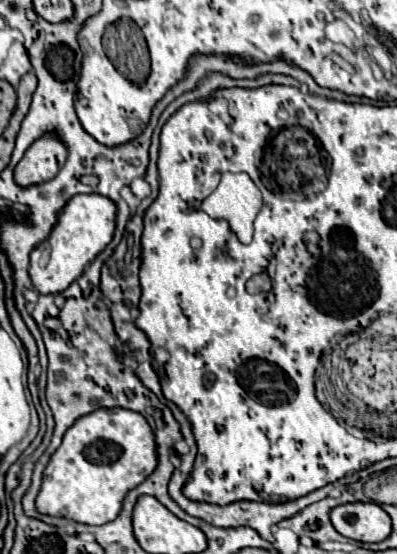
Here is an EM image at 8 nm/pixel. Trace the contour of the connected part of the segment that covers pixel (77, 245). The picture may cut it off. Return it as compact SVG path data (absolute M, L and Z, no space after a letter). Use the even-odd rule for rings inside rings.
M83 194L83 196L73 196L71 204L63 210L63 216L59 216L59 224L55 226L55 232L49 236L49 262L43 266L43 246L47 248L47 242L39 244L31 252L31 266L29 266L29 276L33 280L33 286L41 294L61 294L67 290L83 272L85 268L101 254L107 244L113 240L115 234L115 216L117 216L117 206L111 198L99 196L99 194Z

